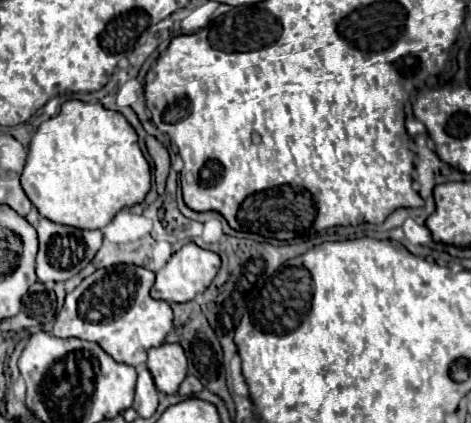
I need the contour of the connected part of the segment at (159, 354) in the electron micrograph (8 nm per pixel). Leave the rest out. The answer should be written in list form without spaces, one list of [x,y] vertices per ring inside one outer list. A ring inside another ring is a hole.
[[[162,344],[148,352],[148,370],[156,382],[158,392],[176,394],[178,386],[186,378],[188,358],[180,344]]]

